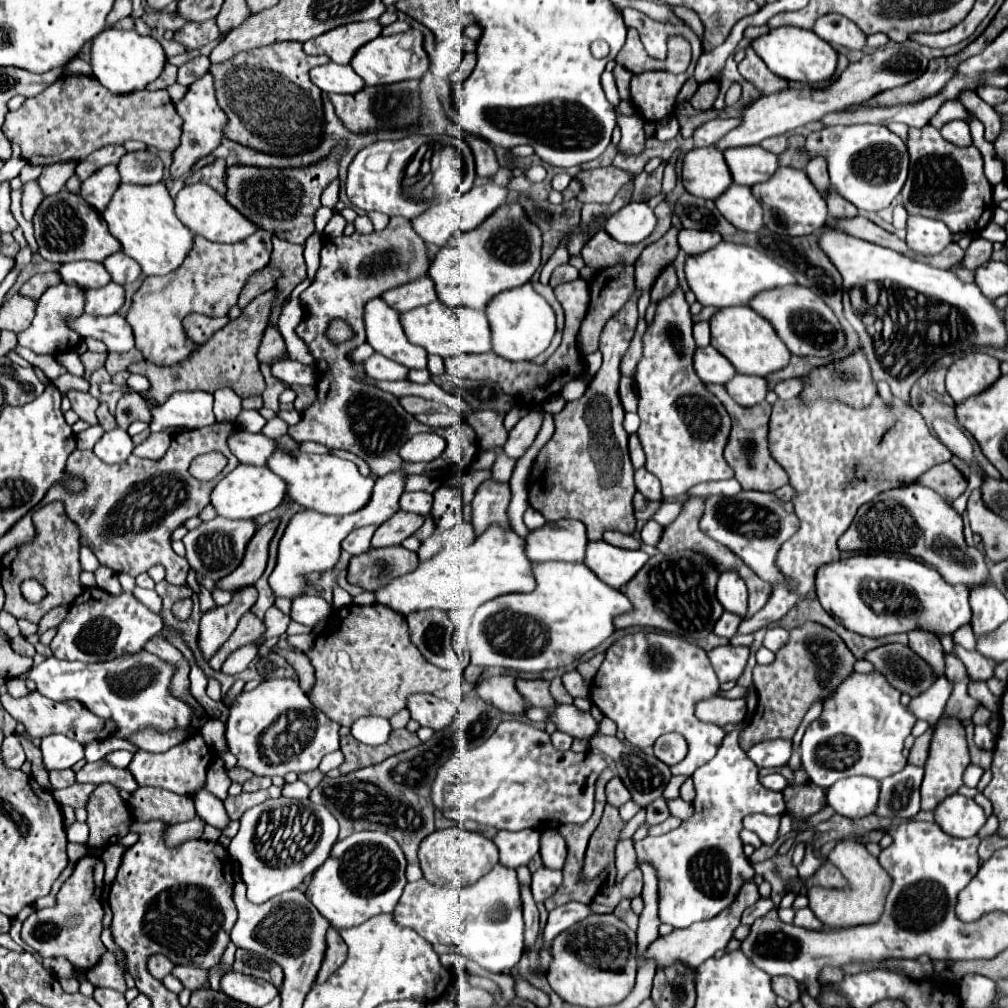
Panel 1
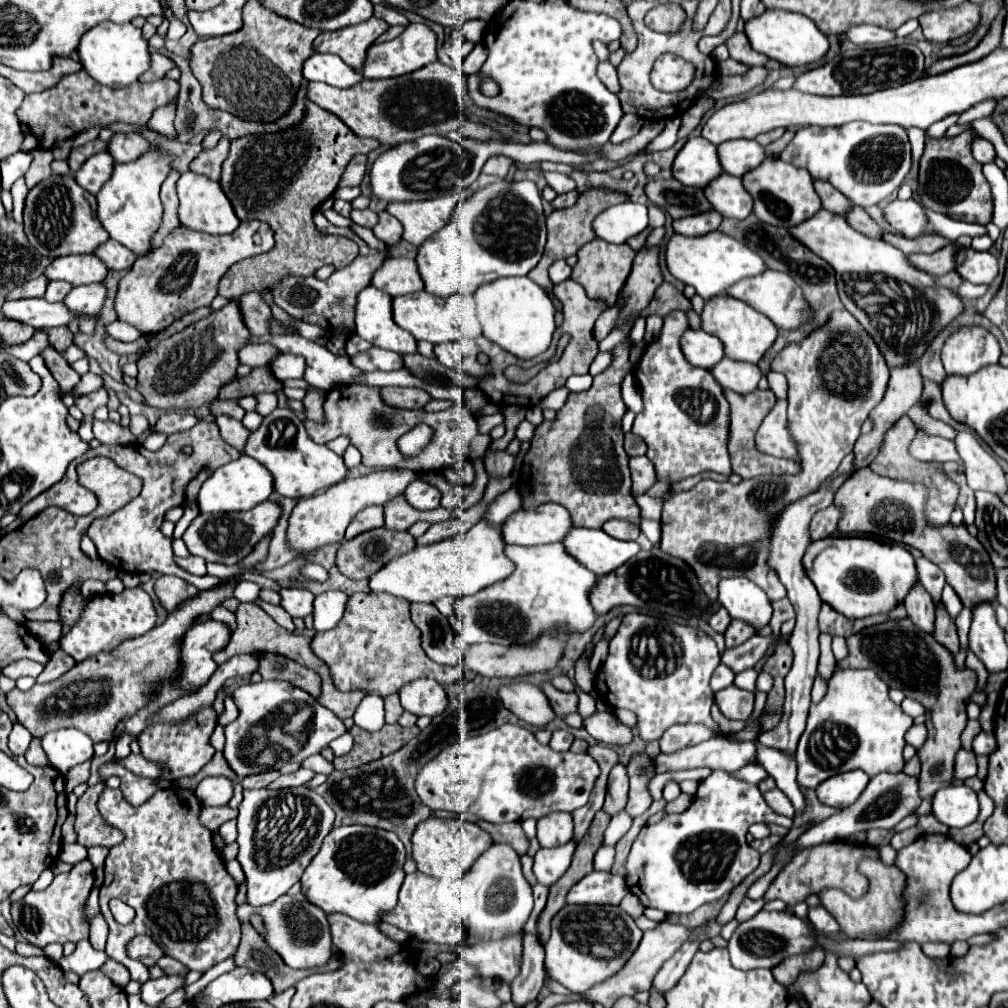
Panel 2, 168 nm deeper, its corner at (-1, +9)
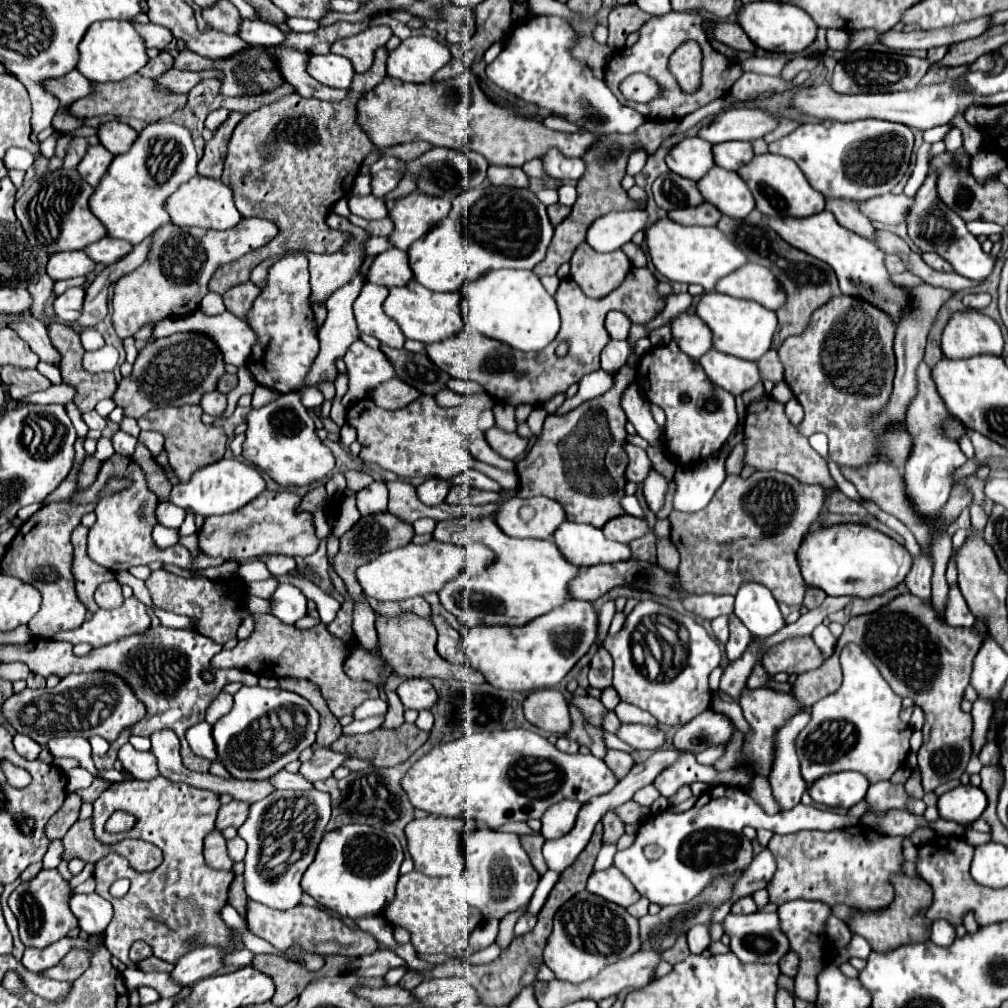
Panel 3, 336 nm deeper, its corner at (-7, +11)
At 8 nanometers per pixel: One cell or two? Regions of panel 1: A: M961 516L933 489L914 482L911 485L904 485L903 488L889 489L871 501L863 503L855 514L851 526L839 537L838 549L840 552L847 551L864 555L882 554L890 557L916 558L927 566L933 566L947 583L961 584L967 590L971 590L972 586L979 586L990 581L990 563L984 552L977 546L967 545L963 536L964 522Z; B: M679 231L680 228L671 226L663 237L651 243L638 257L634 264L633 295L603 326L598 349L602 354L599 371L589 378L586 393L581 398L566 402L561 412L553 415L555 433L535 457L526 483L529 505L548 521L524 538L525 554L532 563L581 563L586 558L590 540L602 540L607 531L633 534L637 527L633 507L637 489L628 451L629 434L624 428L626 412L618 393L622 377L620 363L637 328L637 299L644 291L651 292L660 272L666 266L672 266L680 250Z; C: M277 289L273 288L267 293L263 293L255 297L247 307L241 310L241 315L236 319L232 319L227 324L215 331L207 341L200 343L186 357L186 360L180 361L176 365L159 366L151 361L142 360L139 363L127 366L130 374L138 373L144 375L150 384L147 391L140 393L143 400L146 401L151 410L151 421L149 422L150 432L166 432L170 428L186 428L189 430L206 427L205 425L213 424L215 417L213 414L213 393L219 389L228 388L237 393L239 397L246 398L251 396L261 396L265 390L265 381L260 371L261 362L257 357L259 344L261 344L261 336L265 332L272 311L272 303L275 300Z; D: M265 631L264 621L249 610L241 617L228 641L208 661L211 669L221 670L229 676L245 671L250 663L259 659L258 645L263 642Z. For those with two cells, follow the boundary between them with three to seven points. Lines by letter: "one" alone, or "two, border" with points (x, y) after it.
A: one
B: two, border (548, 522), (563, 518), (574, 518), (584, 526), (589, 540)
C: two, border (212, 394), (205, 390), (175, 391), (161, 404), (153, 405), (150, 408)
D: two, border (257, 645), (255, 643), (247, 643), (237, 648), (222, 663), (221, 669)

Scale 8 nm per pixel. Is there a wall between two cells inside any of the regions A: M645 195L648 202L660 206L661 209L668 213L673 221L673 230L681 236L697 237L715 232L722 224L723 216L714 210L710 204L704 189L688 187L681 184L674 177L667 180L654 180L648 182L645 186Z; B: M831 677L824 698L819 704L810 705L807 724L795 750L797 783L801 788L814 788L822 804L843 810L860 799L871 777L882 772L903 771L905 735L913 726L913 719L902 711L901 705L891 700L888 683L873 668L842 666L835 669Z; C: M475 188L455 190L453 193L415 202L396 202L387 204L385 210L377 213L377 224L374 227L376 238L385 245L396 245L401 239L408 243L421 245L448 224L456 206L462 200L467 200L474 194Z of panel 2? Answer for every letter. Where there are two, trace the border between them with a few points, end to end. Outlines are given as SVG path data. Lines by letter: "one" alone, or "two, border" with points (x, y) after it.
A: two, border (713, 209), (693, 215), (674, 220)
B: two, border (871, 776), (863, 769), (849, 769), (841, 774), (828, 777), (815, 789)
C: two, border (385, 210), (391, 213), (401, 224), (402, 238)

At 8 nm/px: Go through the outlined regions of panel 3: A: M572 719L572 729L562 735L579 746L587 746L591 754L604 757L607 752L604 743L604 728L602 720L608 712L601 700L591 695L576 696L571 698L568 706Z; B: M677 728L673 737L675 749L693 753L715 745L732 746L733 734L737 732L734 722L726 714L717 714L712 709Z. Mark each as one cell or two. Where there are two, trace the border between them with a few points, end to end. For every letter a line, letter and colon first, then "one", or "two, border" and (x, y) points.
A: two, border (570, 702), (592, 724), (601, 726)
B: one

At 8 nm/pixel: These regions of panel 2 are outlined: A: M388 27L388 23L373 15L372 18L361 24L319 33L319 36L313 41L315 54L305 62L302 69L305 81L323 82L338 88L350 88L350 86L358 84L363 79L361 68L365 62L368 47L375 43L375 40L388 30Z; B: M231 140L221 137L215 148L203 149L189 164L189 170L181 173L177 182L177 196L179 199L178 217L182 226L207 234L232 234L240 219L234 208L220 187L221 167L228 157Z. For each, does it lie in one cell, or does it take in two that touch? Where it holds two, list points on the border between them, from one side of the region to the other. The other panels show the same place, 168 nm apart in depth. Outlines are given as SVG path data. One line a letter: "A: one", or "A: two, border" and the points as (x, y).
A: two, border (315, 52), (328, 52), (338, 55), (346, 63), (360, 71)
B: two, border (189, 170), (204, 175), (218, 181)

